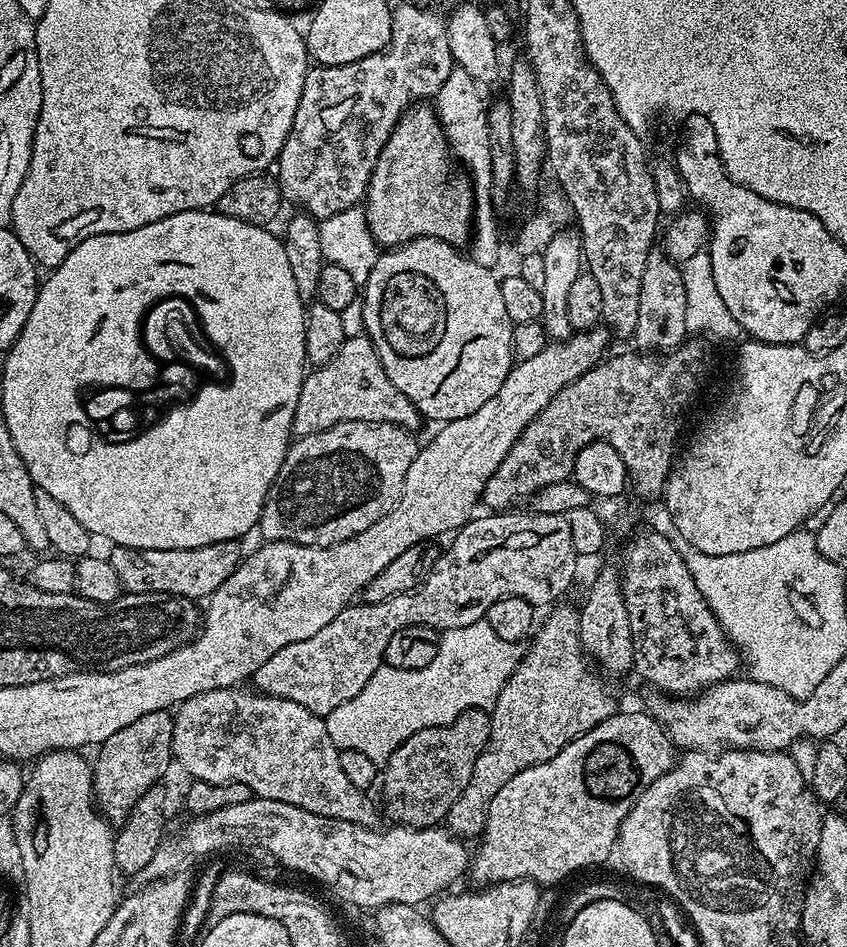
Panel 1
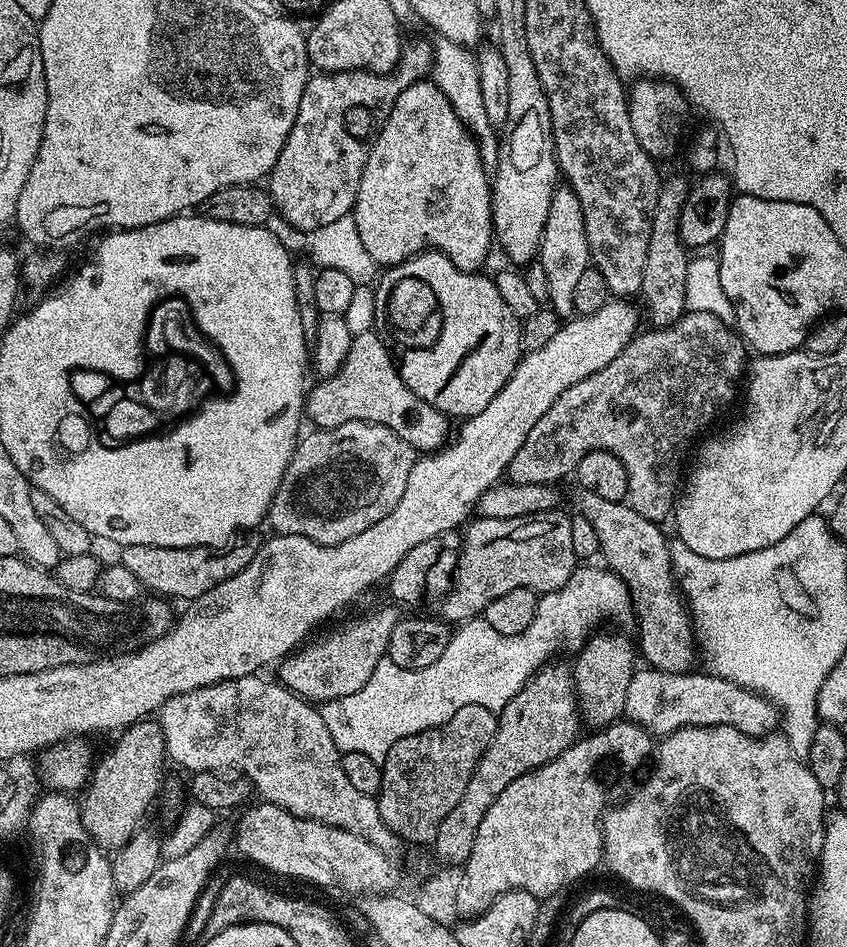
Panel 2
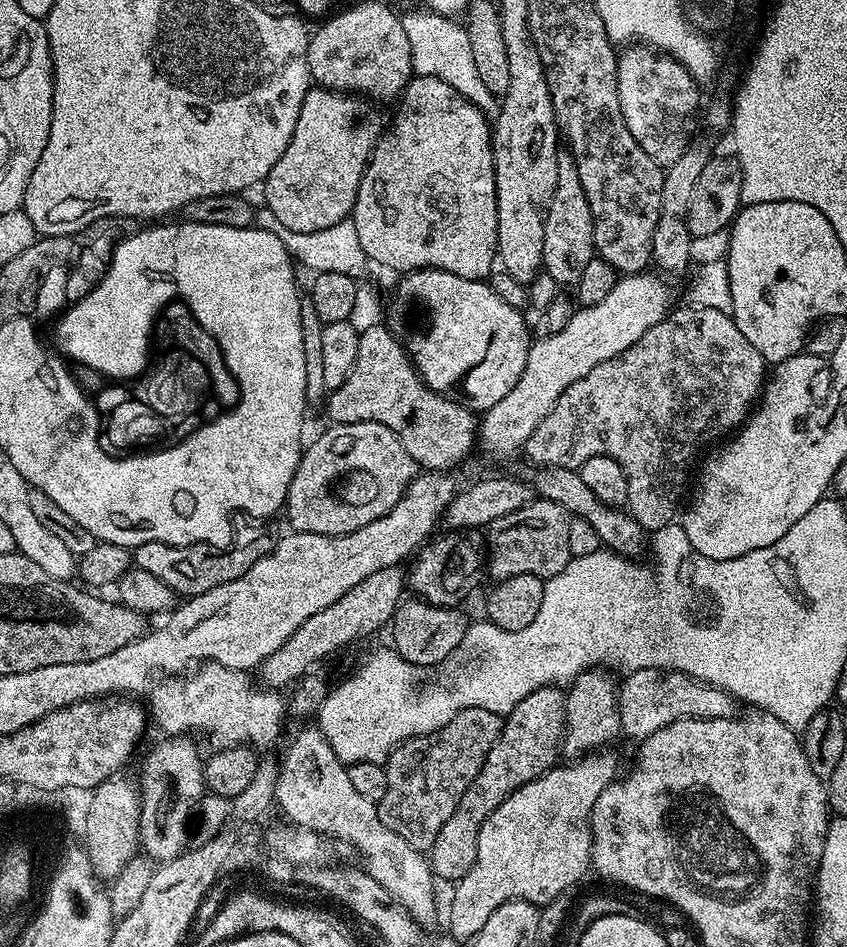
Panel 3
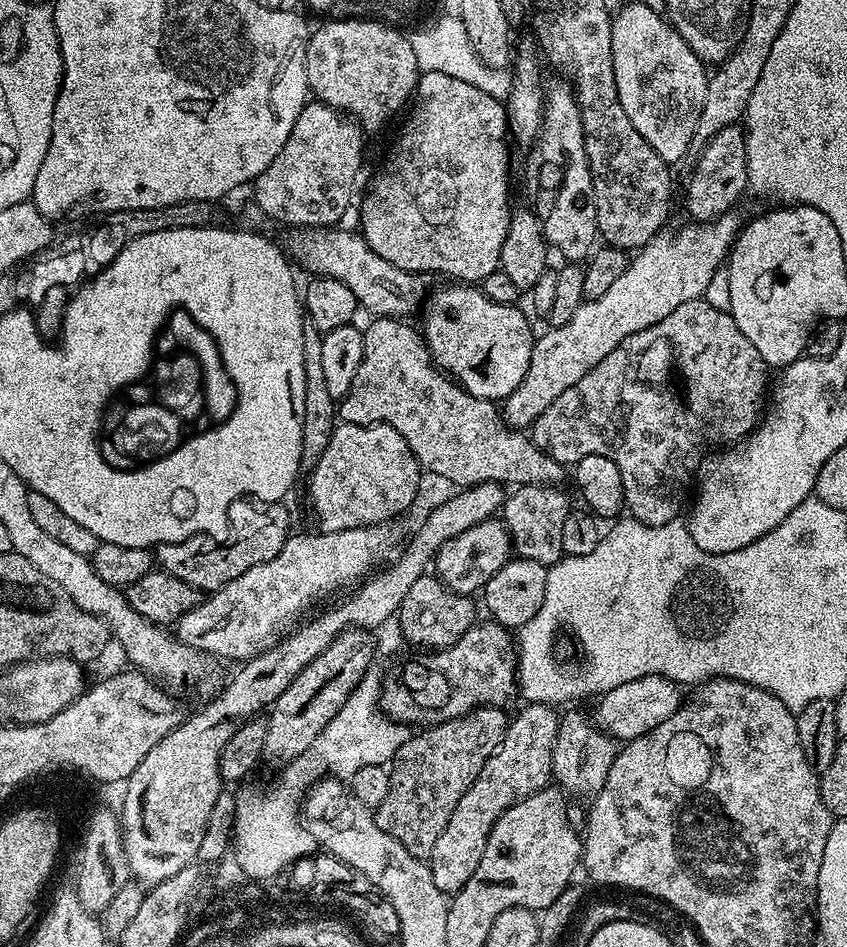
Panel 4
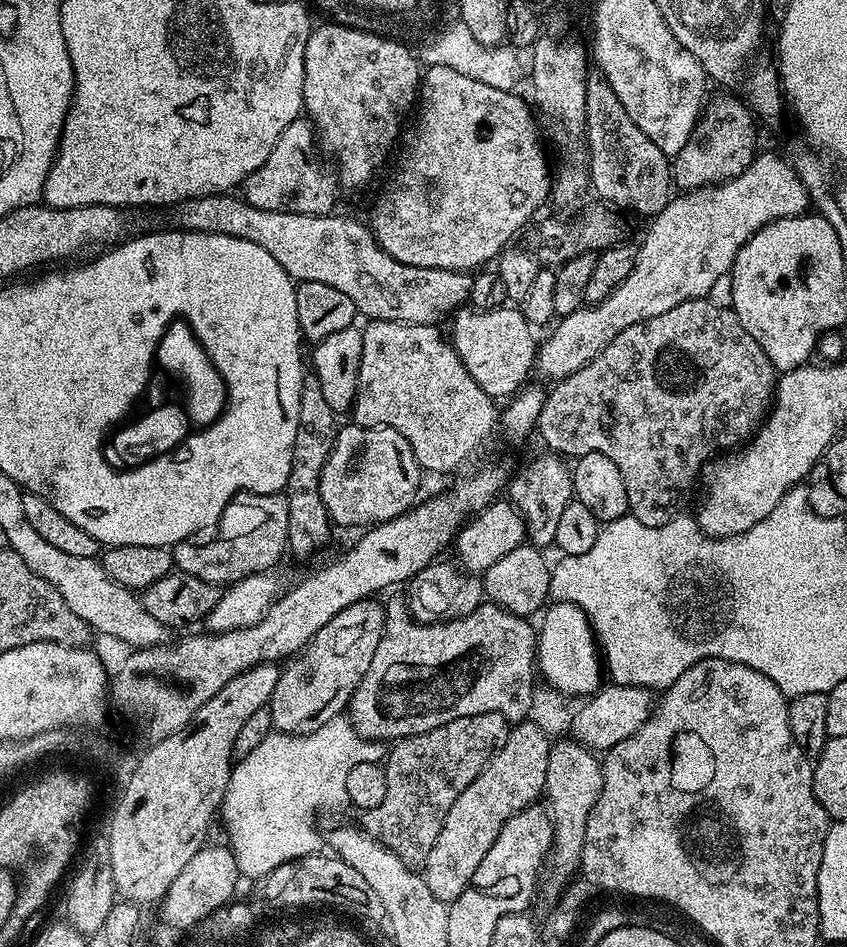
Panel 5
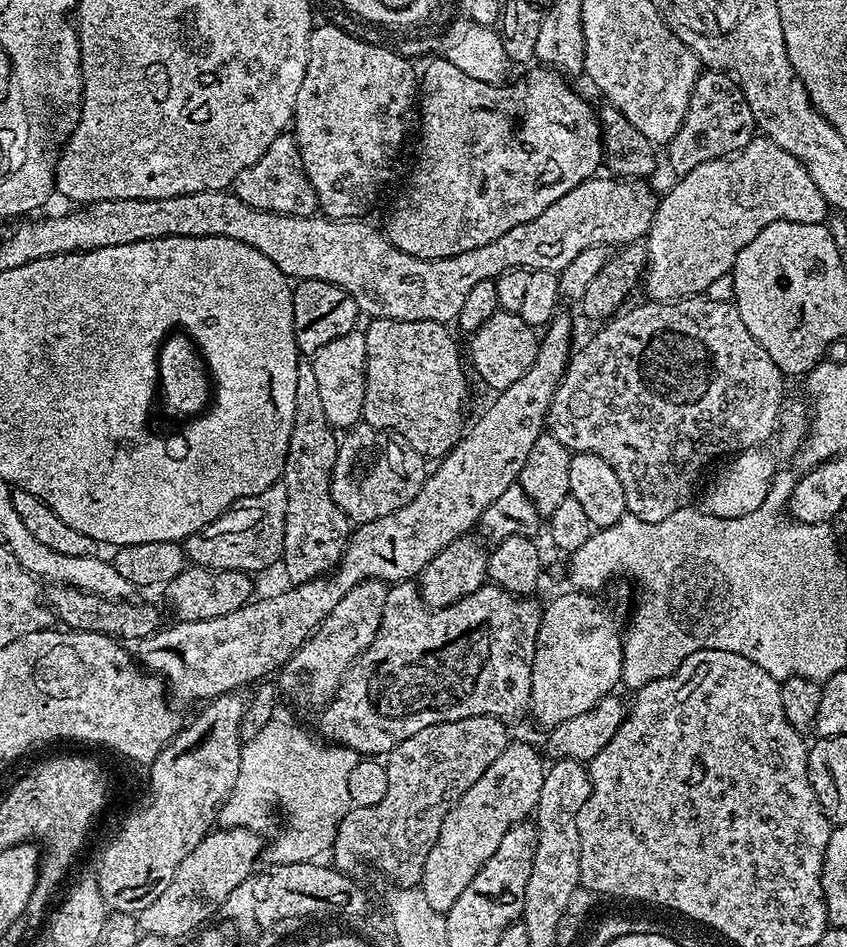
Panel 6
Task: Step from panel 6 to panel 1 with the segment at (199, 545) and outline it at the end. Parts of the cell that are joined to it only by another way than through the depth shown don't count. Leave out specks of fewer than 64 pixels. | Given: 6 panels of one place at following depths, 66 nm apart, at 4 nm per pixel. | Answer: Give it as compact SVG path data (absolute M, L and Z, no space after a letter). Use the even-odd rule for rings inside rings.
M234 540L197 548L121 548L113 547L110 559L125 593L157 592L184 596L188 600L203 601L212 595L242 559L241 545Z

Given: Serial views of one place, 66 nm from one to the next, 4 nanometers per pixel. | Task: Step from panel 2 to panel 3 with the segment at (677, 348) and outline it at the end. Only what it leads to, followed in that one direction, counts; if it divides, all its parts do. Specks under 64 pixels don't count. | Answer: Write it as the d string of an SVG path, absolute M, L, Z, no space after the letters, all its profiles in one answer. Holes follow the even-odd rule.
M687 307L669 311L664 320L646 330L634 346L602 362L602 366L594 366L586 378L578 378L578 382L554 402L554 410L538 422L538 430L530 434L522 449L523 455L533 460L529 460L533 465L545 468L578 470L586 458L614 458L626 474L627 511L646 530L665 528L677 519L676 511L688 484L692 459L711 440L735 433L747 421L766 383L766 361L750 346L746 334L738 330L729 313Z

